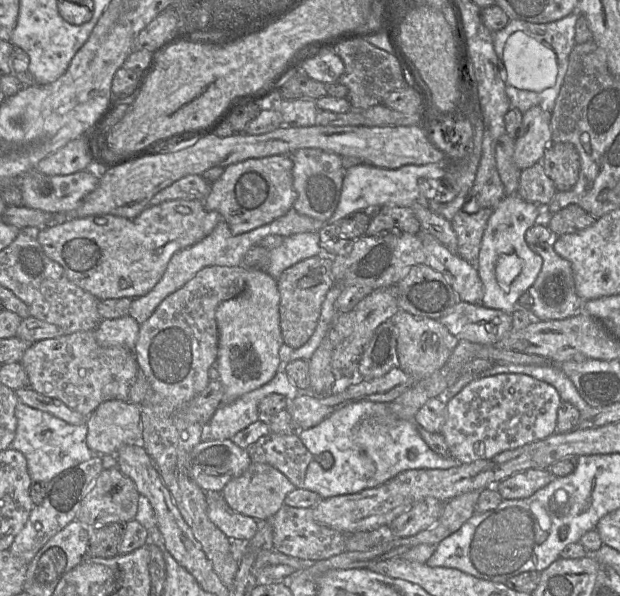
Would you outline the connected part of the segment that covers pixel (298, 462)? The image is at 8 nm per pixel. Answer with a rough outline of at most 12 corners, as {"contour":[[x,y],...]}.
{"contour":[[269,432],[246,449],[302,489],[312,454],[297,432]]}

